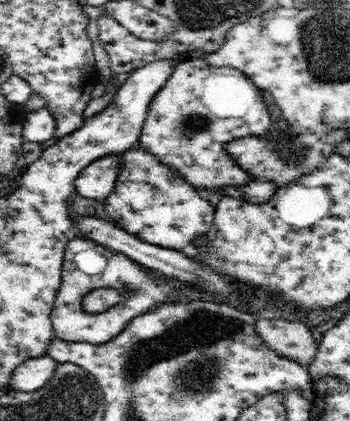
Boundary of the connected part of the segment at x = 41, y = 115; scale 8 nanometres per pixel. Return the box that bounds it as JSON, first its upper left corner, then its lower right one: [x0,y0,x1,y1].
[22,106,57,144]

